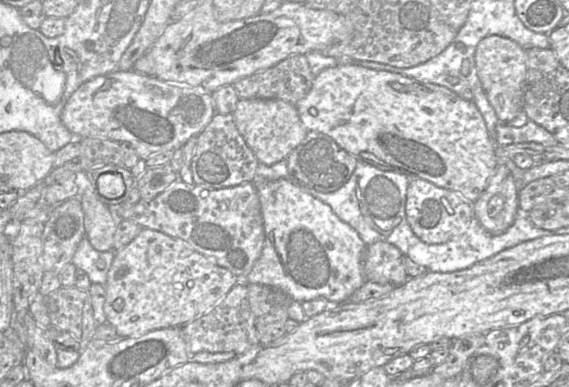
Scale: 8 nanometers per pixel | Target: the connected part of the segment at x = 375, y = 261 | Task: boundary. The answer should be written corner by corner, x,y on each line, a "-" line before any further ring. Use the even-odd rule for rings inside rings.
378,241
367,245
363,261
366,281
402,285
409,279
403,258
404,254
388,242

